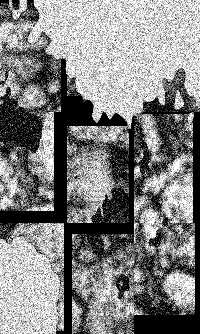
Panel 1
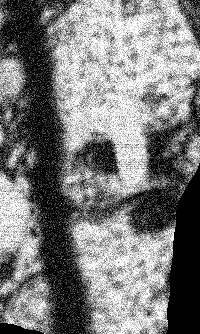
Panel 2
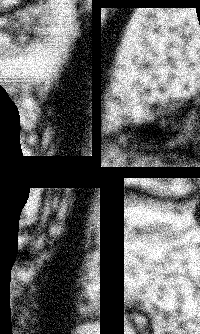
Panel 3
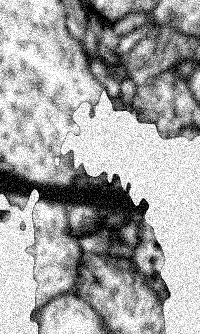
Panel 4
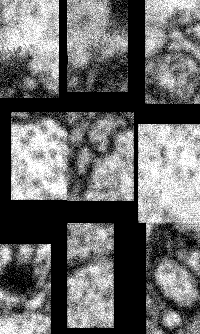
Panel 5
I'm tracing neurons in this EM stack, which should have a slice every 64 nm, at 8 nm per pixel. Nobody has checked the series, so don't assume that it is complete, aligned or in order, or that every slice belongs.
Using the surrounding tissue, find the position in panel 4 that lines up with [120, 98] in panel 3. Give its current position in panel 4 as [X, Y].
[27, 145]

